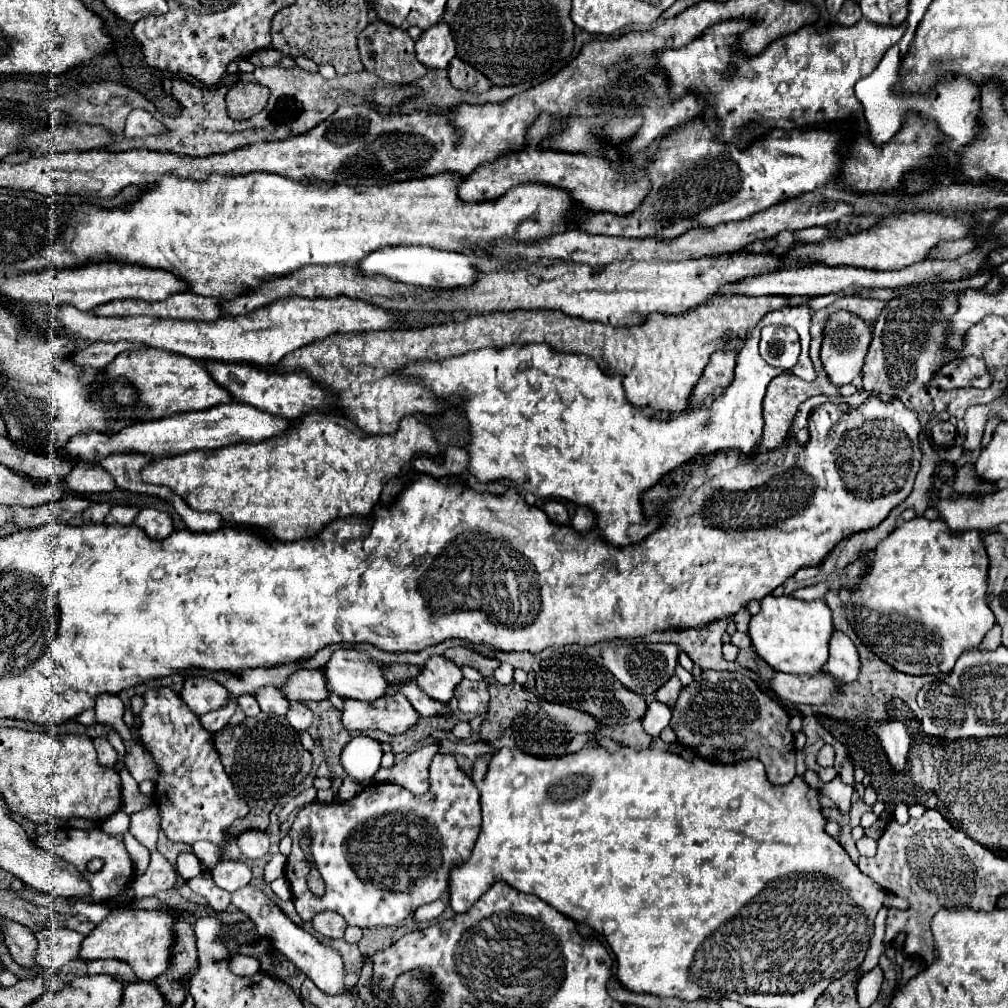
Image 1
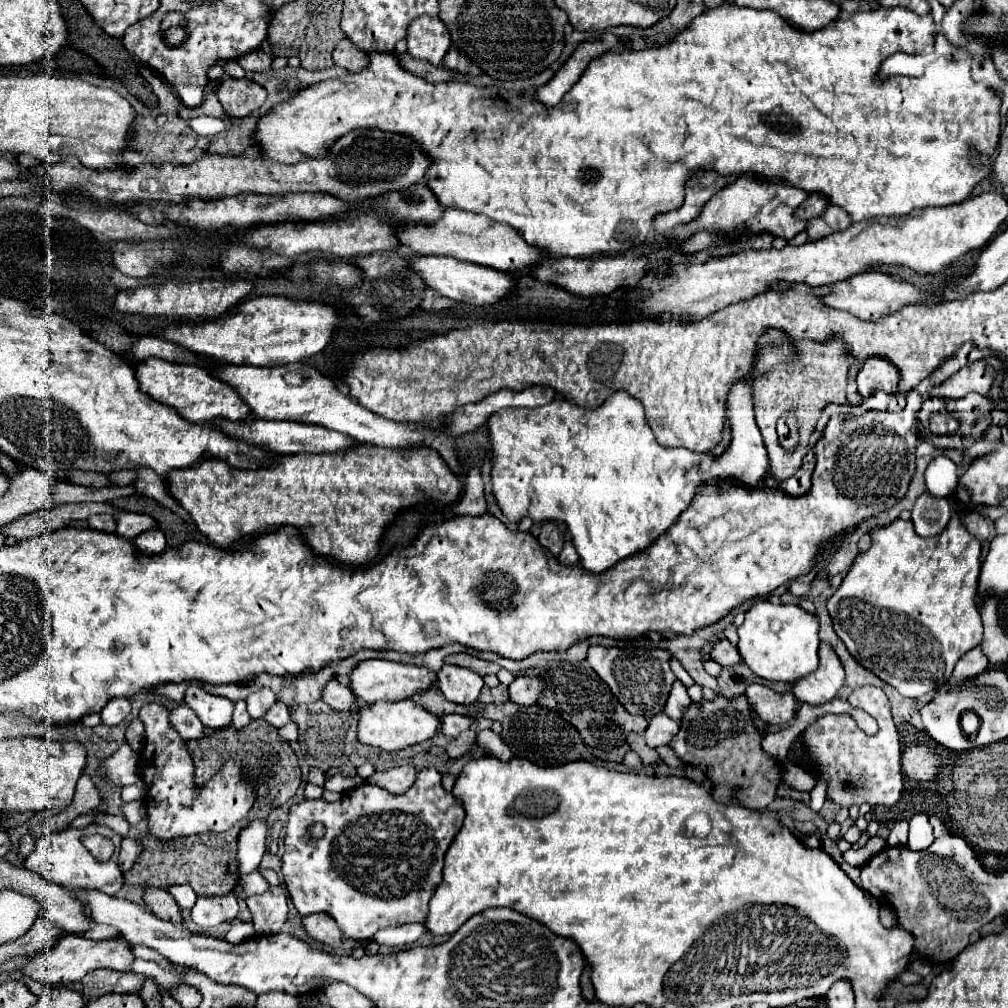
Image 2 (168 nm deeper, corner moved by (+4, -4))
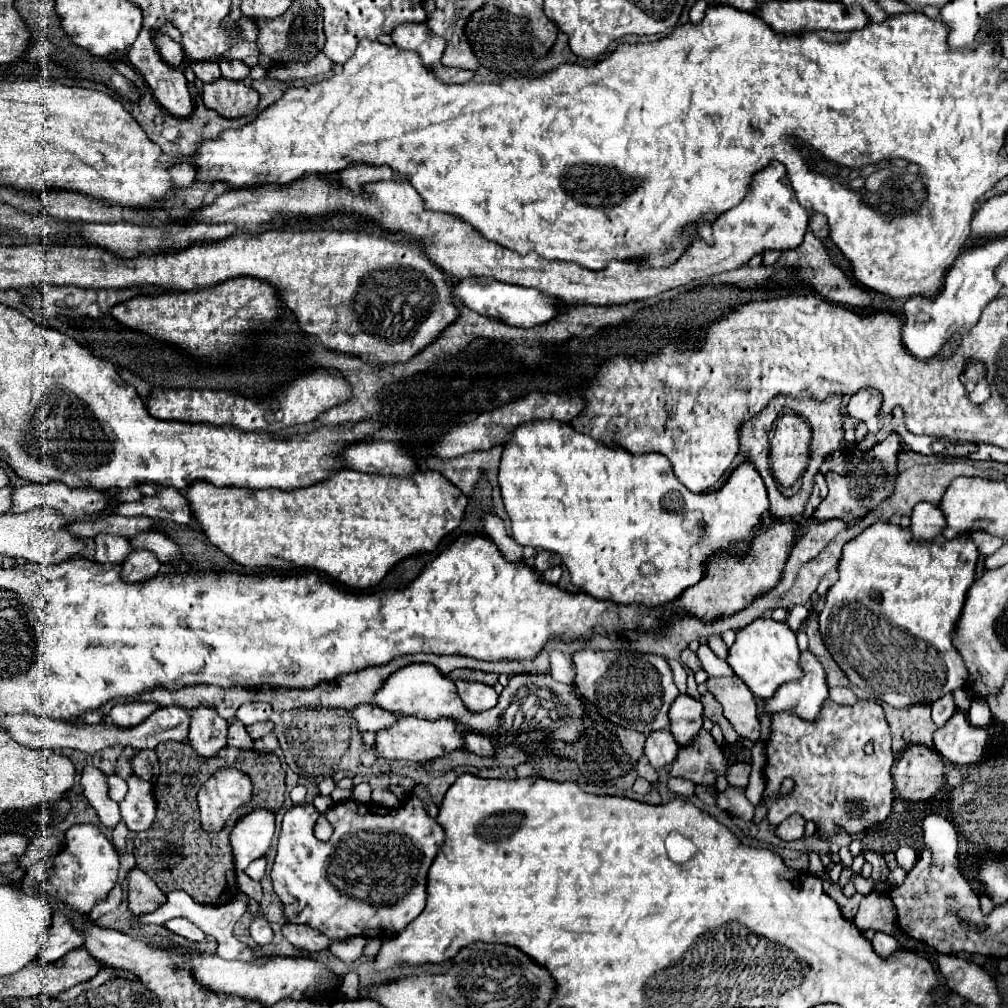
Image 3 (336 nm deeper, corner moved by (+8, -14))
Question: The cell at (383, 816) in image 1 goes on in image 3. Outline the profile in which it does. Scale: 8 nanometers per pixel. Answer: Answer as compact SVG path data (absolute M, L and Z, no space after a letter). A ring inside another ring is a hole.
M411 794L401 808L393 810L393 808L383 808L383 806L377 806L373 802L369 804L361 804L357 800L343 800L343 802L337 802L333 804L329 810L327 810L327 820L331 822L333 826L333 836L331 840L327 842L321 842L315 838L313 834L313 826L319 818L319 812L315 810L313 804L299 804L299 806L293 806L291 810L285 812L283 816L283 826L281 826L281 832L279 832L279 844L277 844L277 858L275 858L275 864L271 868L271 878L273 878L273 888L275 892L279 894L281 902L285 904L285 916L289 922L295 922L295 924L307 924L307 926L313 926L317 930L321 930L325 936L329 936L331 940L347 940L347 938L355 938L355 936L375 936L375 938L393 938L395 934L403 932L403 928L413 922L425 908L425 902L427 902L427 872L429 872L429 866L433 864L439 848L443 846L443 840L445 840L445 830L443 826L431 818L427 814L427 808L425 808L425 802Z

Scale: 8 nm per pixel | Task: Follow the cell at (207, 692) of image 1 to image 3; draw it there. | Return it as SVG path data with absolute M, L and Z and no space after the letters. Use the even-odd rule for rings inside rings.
M197 706L189 710L191 728L189 744L201 756L213 756L227 744L227 720L213 706Z

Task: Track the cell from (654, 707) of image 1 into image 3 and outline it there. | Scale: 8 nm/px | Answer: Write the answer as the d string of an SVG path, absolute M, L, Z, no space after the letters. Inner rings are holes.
M657 730L647 736L645 742L645 756L653 764L653 768L665 768L677 756L677 742L669 730Z

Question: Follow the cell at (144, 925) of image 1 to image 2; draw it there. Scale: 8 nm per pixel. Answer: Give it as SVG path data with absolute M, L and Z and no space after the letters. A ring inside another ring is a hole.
M67 934L65 938L61 938L51 950L45 950L33 958L27 960L27 964L21 968L21 972L25 976L29 976L31 980L37 980L45 986L57 986L57 984L73 984L73 982L81 982L85 974L97 970L97 968L111 968L111 970L129 970L131 962L133 962L133 954L127 946L127 942L121 940L103 940L103 942L95 942L95 940L87 940L81 938L77 934Z

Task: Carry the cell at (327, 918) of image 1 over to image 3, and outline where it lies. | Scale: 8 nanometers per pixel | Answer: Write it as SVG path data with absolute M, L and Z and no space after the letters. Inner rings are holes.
M285 924L285 926L283 926L283 934L285 934L285 938L287 938L293 946L303 948L303 950L321 952L321 950L327 950L327 948L331 946L331 940L329 940L323 932L319 932L319 930L311 928L311 926Z

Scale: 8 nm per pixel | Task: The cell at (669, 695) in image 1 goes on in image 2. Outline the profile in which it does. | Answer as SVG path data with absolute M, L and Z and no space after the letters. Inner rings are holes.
M675 680L675 684L673 684L673 688L671 688L671 694L669 694L669 700L667 700L667 704L665 704L665 714L669 716L669 718L673 718L673 720L681 720L681 714L685 714L685 710L689 708L689 702L691 702L691 698L689 698L689 694L687 694L687 688L679 682L679 680Z

